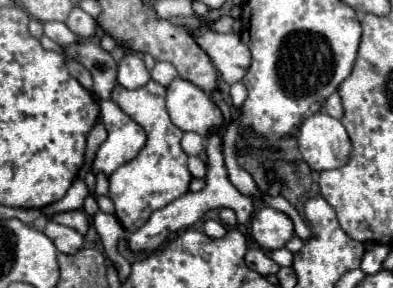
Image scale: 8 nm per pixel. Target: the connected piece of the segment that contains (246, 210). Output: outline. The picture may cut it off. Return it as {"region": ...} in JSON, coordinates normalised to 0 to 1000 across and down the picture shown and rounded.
{"region":[[[545,455],[545,462],[534,462],[524,476],[524,545],[529,545],[529,601],[524,601],[524,622],[519,622],[524,628],[519,656],[504,663],[504,670],[468,670],[448,698],[427,705],[417,726],[402,726],[397,740],[387,740],[387,753],[372,767],[372,781],[356,788],[351,802],[341,802],[326,823],[326,858],[336,872],[387,872],[387,865],[397,865],[402,851],[412,851],[422,837],[422,823],[433,809],[448,809],[453,795],[478,795],[483,781],[494,781],[504,760],[514,760],[539,726],[565,726],[565,719],[590,726],[601,740],[601,753],[606,753],[606,774],[626,774],[636,760],[636,747],[646,740],[641,684],[611,670],[580,622],[575,573],[570,573],[560,455]]]}

